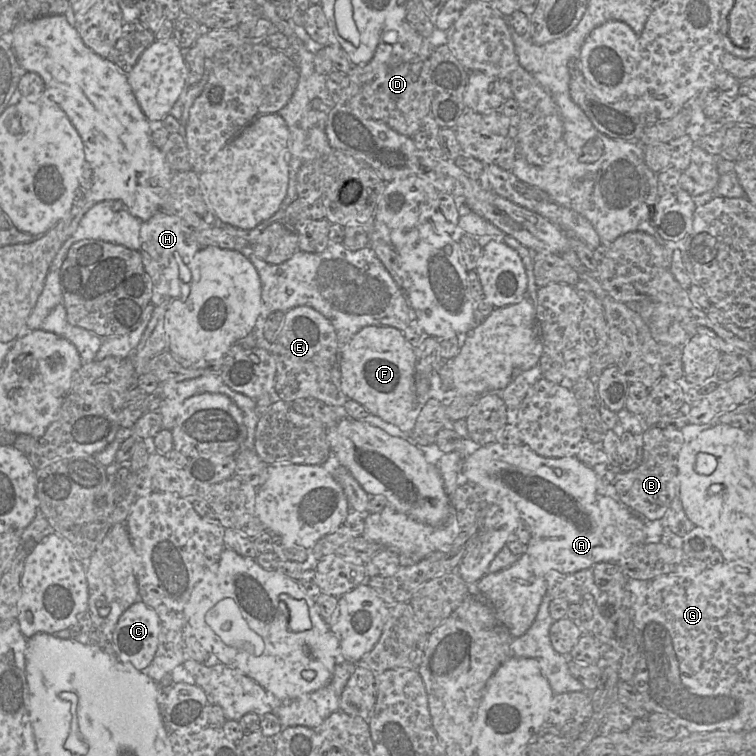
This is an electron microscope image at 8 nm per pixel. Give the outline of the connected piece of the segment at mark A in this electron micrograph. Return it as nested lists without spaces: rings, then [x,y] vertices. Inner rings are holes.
[[[494,442],[473,447],[463,459],[461,473],[467,482],[477,487],[477,493],[482,498],[508,498],[531,527],[531,539],[518,560],[504,570],[487,573],[475,585],[514,638],[526,633],[534,622],[552,575],[572,574],[600,562],[617,563],[630,548],[646,543],[645,520],[610,496],[597,473],[576,456],[548,458],[538,455],[524,444]]]

